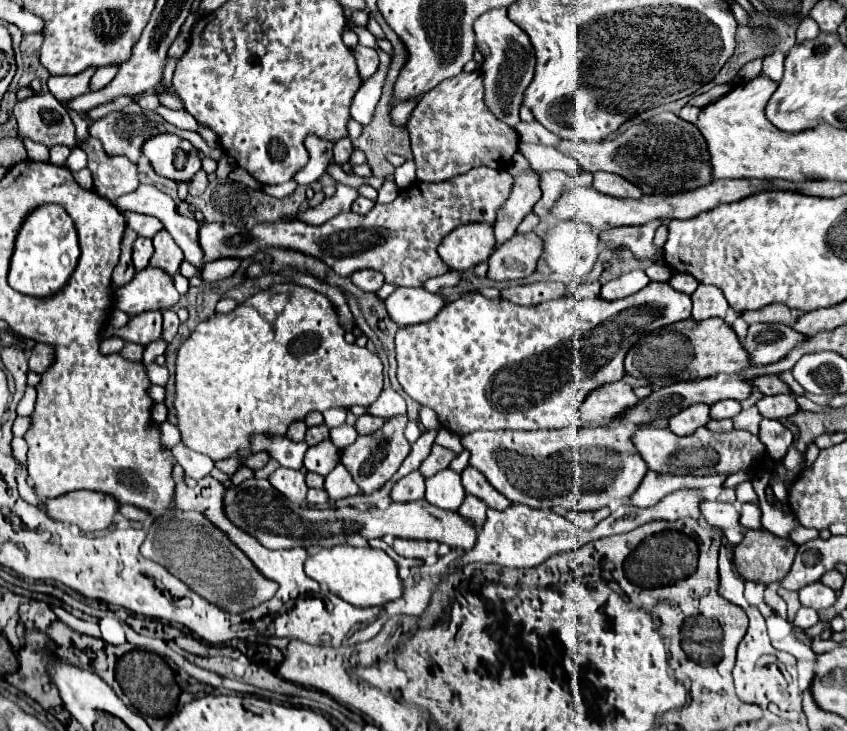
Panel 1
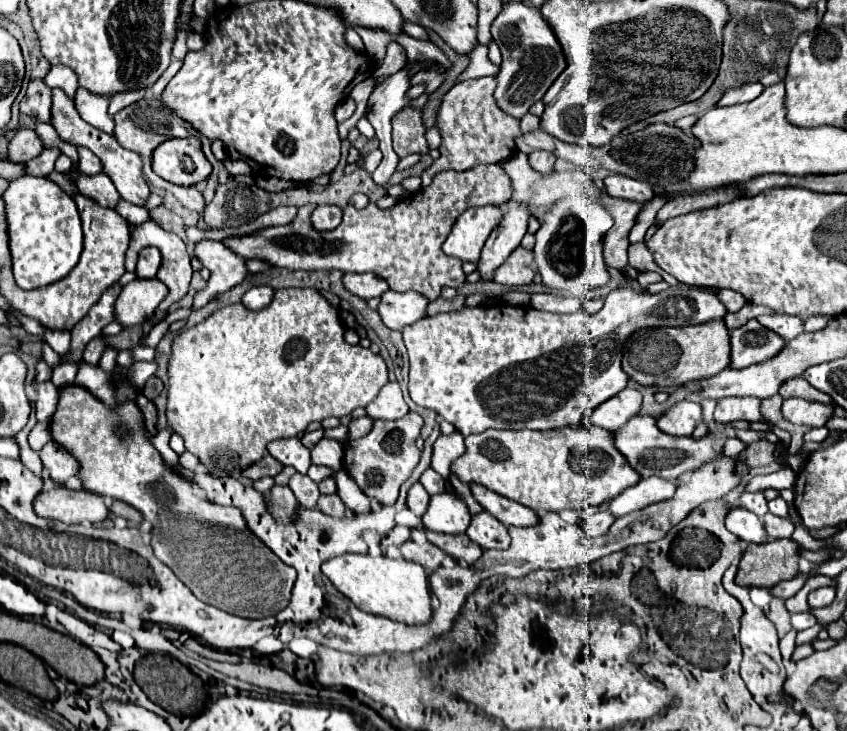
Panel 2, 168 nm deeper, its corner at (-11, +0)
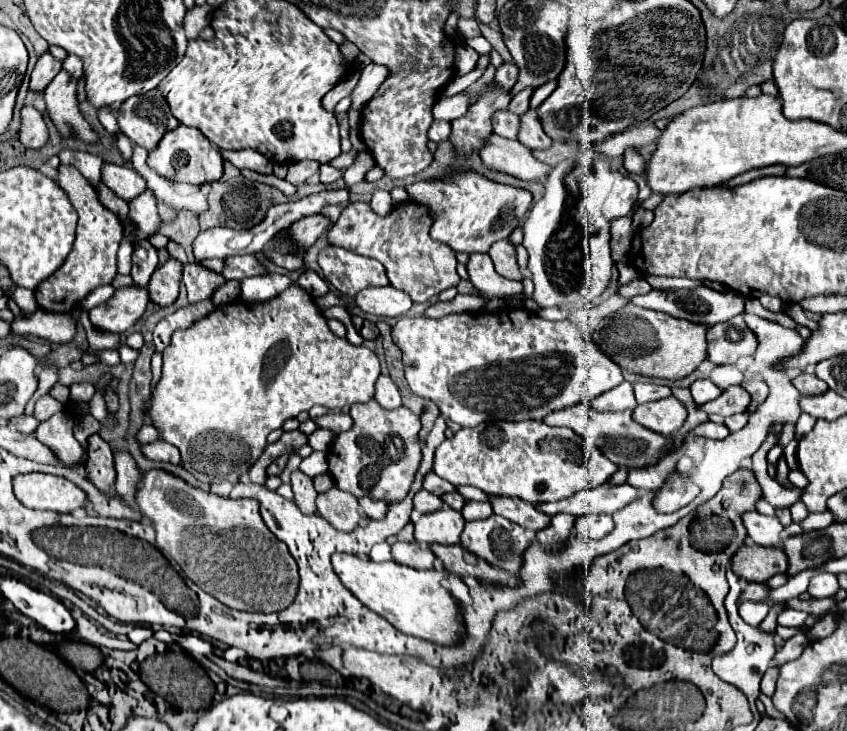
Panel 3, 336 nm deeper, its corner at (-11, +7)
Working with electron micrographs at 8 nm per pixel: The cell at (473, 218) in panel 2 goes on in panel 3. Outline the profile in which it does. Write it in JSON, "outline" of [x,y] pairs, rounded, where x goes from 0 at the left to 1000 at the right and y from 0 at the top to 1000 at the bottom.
{"outline":[[[543,237],[512,248],[496,248],[479,253],[479,264],[486,275],[508,283],[512,291],[512,308],[508,321],[534,338],[538,346],[562,346],[576,343],[583,330],[597,327],[607,311],[619,302],[621,289],[626,286],[628,267],[619,259],[609,259],[602,253],[590,253],[571,245],[562,237]]]}

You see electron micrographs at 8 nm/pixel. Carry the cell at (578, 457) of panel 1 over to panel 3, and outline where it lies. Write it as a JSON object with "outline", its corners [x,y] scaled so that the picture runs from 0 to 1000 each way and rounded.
{"outline":[[[586,576],[562,581],[560,587],[543,587],[515,614],[512,625],[512,647],[524,653],[534,663],[557,663],[569,669],[571,674],[614,680],[626,688],[647,688],[675,680],[682,672],[713,663],[727,644],[730,636],[715,628],[711,617],[704,609],[697,609],[697,603],[692,603],[687,595],[668,584],[649,584],[640,576]]]}

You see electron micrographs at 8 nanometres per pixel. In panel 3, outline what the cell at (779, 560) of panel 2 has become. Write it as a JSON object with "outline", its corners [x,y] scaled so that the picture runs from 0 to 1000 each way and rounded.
{"outline":[[[876,746],[864,762],[864,781],[883,795],[902,798],[930,778],[930,762],[921,748]]]}

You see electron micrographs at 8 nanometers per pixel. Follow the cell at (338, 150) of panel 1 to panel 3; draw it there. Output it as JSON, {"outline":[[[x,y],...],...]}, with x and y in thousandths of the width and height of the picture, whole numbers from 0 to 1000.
{"outline":[[[437,86],[434,92],[430,92],[425,97],[425,111],[420,116],[420,122],[416,124],[413,135],[416,135],[416,144],[413,149],[420,152],[420,155],[427,155],[430,144],[444,130],[444,124],[449,122],[449,116],[456,111],[458,105],[458,94],[453,89],[444,89],[444,86]]]}

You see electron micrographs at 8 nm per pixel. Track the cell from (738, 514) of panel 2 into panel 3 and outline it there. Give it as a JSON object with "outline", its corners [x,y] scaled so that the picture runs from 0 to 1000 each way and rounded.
{"outline":[[[895,699],[876,702],[876,715],[883,726],[883,735],[900,748],[921,748],[923,715],[916,707],[897,705]]]}

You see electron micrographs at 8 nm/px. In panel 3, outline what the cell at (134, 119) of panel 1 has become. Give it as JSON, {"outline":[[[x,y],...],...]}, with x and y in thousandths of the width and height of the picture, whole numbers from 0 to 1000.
{"outline":[[[179,122],[177,127],[153,133],[142,144],[139,174],[153,193],[179,207],[194,182],[210,174],[210,163],[201,155],[191,127]]]}

